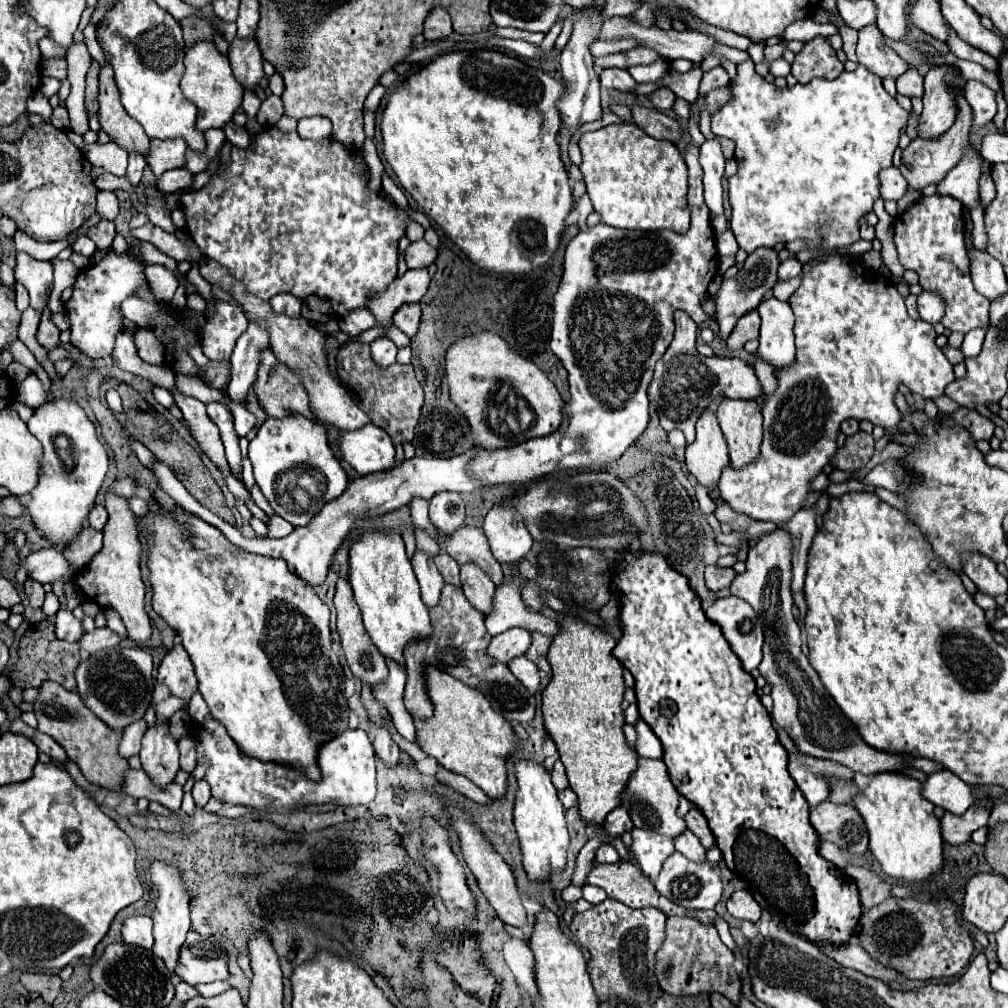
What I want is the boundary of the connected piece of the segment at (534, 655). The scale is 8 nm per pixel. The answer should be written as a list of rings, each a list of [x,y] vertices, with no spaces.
[[[530,632],[530,634],[532,634],[532,646],[528,648],[526,658],[532,660],[538,666],[538,670],[548,676],[550,674],[550,664],[546,660],[546,654],[548,654],[548,648],[550,648],[552,638],[548,638],[544,634],[538,634],[538,632]]]

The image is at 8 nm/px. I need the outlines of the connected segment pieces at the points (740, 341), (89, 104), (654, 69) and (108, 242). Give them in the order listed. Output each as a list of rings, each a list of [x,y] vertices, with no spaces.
[[[756,310],[748,312],[742,316],[742,320],[738,320],[738,324],[734,326],[730,338],[726,340],[730,350],[740,350],[748,340],[756,340],[758,338],[758,330],[760,330],[760,316]]]
[[[92,60],[92,66],[86,76],[86,112],[88,116],[98,112],[98,62]]]
[[[654,62],[650,66],[634,66],[634,68],[628,68],[628,72],[632,74],[632,78],[642,84],[642,82],[656,82],[660,80],[668,68],[666,68],[666,62]]]
[[[101,220],[86,232],[86,236],[88,236],[88,238],[96,244],[96,248],[100,250],[108,247],[111,248],[114,234],[116,234],[114,222],[108,220]]]

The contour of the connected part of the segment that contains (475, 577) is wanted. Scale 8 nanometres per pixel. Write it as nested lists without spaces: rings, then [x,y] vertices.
[[[462,564],[460,566],[460,578],[462,578],[462,592],[468,598],[468,602],[478,608],[484,616],[492,612],[492,596],[494,596],[494,582],[486,576],[484,570],[480,570],[476,564]]]

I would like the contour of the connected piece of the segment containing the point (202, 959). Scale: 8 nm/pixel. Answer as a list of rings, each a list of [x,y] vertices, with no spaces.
[[[190,930],[180,952],[180,964],[176,968],[176,974],[192,986],[226,980],[228,976],[226,952],[222,948],[216,948],[210,940],[204,940],[198,932]]]

